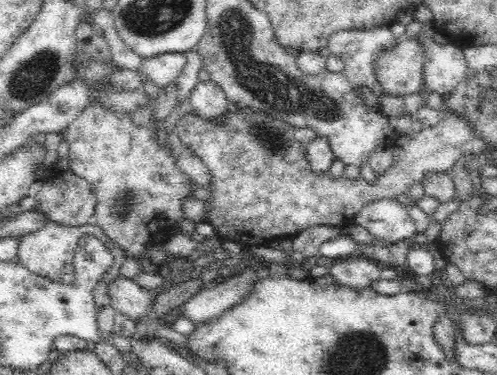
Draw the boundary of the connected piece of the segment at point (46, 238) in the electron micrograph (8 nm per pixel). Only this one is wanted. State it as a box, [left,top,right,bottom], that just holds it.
[17,221,128,309]

